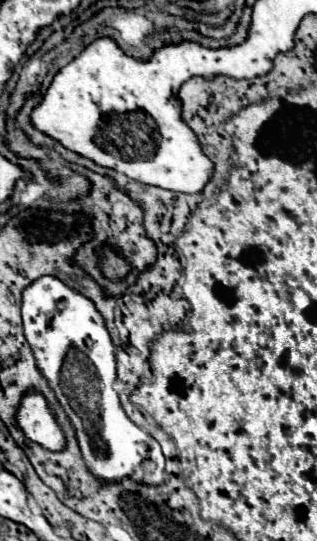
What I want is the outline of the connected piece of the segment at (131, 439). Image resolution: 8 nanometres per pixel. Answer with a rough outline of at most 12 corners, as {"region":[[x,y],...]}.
{"region":[[45,275],[25,335],[105,481],[163,483],[159,443],[113,389],[95,303]]}

